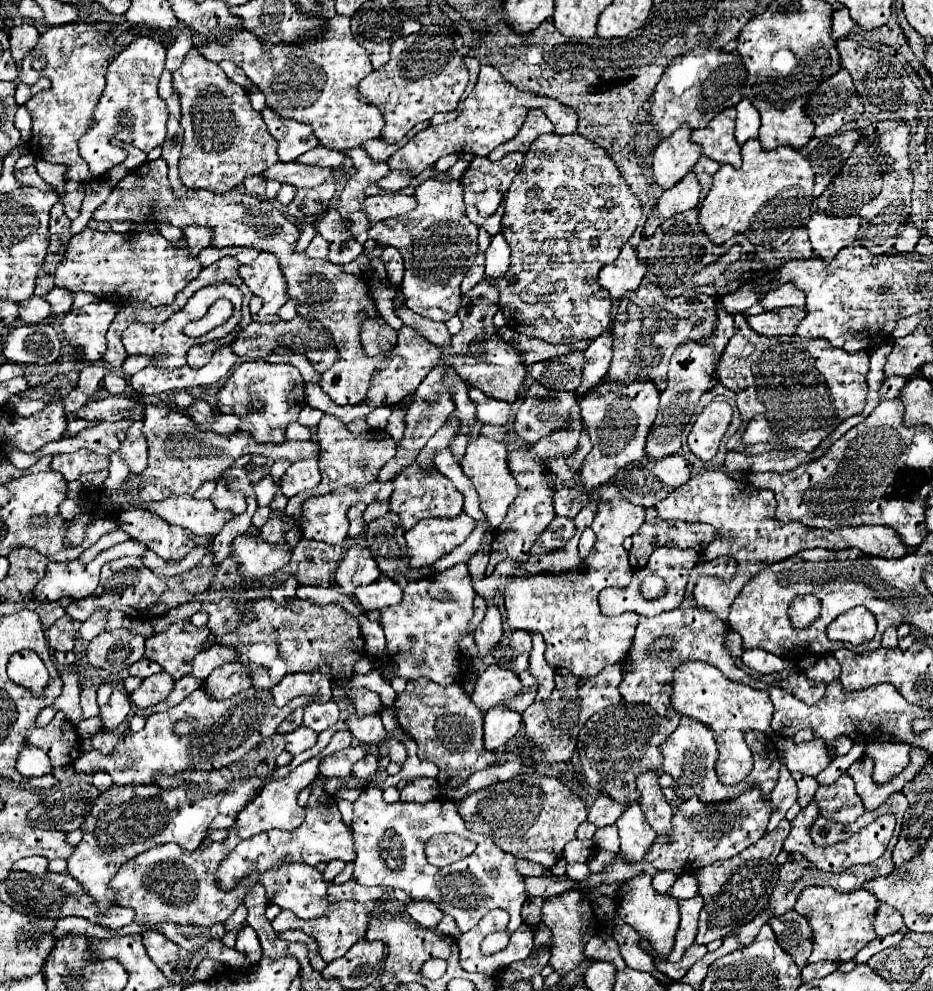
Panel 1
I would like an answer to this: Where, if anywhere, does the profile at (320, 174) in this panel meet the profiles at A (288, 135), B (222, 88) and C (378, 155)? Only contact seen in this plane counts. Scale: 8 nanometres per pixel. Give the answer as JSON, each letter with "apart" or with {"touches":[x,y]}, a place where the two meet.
{"A":{"touches":[287,161]},"B":{"touches":[269,166]},"C":"apart"}

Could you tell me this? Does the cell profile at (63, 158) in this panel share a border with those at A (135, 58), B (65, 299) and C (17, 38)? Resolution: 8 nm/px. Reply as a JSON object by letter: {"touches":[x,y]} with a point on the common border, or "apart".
{"A":{"touches":[95,106]},"B":"apart","C":{"touches":[31,48]}}

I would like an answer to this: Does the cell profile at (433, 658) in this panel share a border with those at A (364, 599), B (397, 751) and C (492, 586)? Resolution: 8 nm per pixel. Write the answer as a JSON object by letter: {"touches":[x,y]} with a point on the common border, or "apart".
{"A":{"touches":[394,604]},"B":"apart","C":{"touches":[474,589]}}

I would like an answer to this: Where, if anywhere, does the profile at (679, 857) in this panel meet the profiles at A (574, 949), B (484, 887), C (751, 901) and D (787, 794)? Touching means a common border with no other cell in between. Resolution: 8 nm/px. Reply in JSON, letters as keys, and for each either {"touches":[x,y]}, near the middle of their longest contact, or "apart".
{"A":{"touches":[560,894]},"B":{"touches":[525,888]},"C":{"touches":[734,855]},"D":{"touches":[772,806]}}

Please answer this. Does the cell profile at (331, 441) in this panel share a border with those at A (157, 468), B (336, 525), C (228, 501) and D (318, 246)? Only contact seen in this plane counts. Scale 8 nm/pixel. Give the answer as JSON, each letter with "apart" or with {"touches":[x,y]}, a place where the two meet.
{"A":{"touches":[320,447]},"B":{"touches":[324,494]},"C":"apart","D":"apart"}

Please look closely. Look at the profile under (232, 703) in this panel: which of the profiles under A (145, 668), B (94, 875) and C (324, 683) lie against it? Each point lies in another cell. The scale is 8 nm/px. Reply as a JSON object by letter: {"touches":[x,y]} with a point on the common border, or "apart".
{"A":"apart","B":{"touches":[134,784]},"C":{"touches":[293,698]}}

